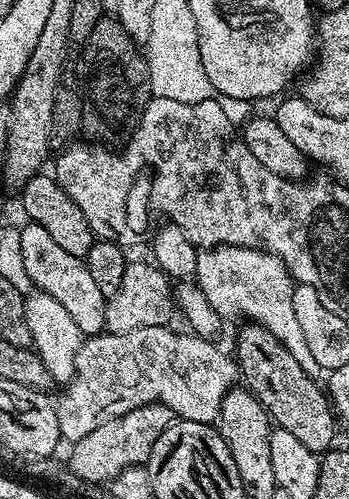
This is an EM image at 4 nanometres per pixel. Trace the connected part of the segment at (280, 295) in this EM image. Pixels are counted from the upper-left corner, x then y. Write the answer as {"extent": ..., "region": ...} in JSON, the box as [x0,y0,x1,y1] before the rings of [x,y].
{"extent":[196,245,323,377],"region":[[[215,245],[199,250],[197,256],[196,286],[202,290],[204,297],[208,297],[208,305],[212,305],[212,309],[216,309],[219,320],[246,318],[246,321],[251,324],[268,329],[268,333],[272,333],[272,337],[276,337],[282,342],[284,349],[288,349],[288,353],[292,353],[292,357],[296,357],[296,361],[300,361],[300,369],[304,369],[306,375],[318,377],[323,374],[322,367],[316,365],[316,357],[312,357],[312,349],[308,349],[308,341],[304,337],[303,331],[300,330],[296,313],[292,309],[292,293],[296,280],[277,255],[254,245],[244,247]]]}

